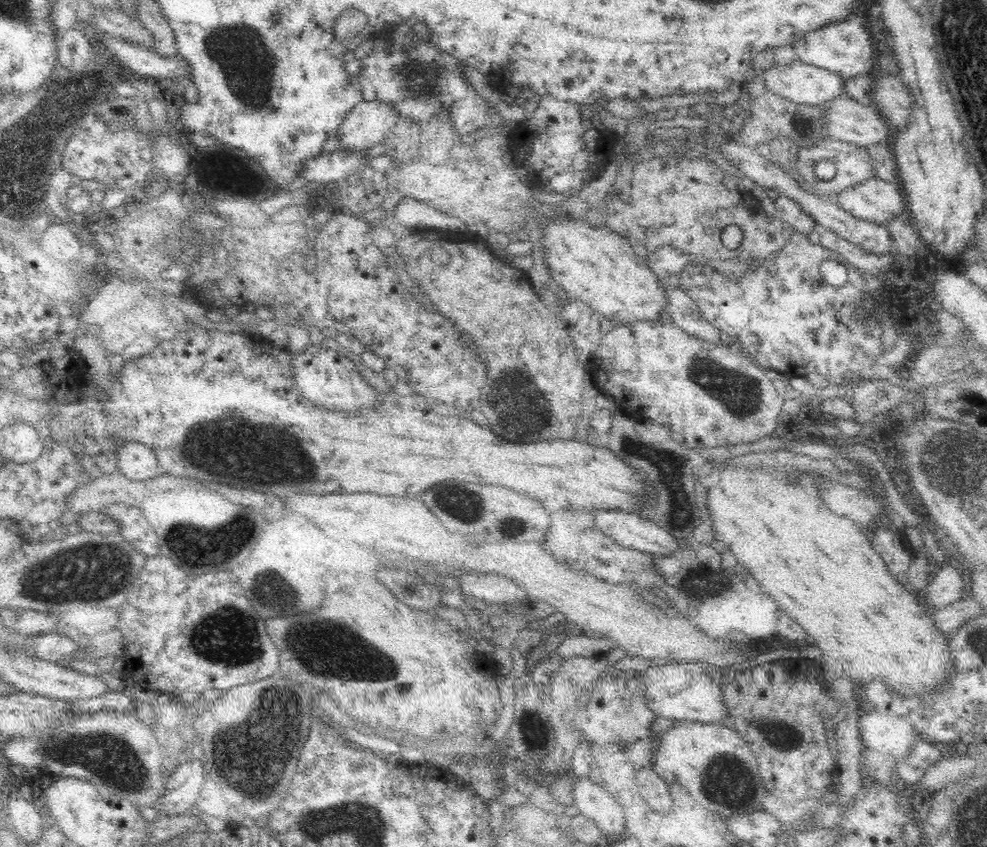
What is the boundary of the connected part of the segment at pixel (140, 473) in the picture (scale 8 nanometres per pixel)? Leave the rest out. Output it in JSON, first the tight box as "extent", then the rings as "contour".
{"extent":[116,441,162,481],"contour":[[[130,441],[118,452],[116,470],[135,481],[148,480],[162,472],[156,453],[140,442]]]}

